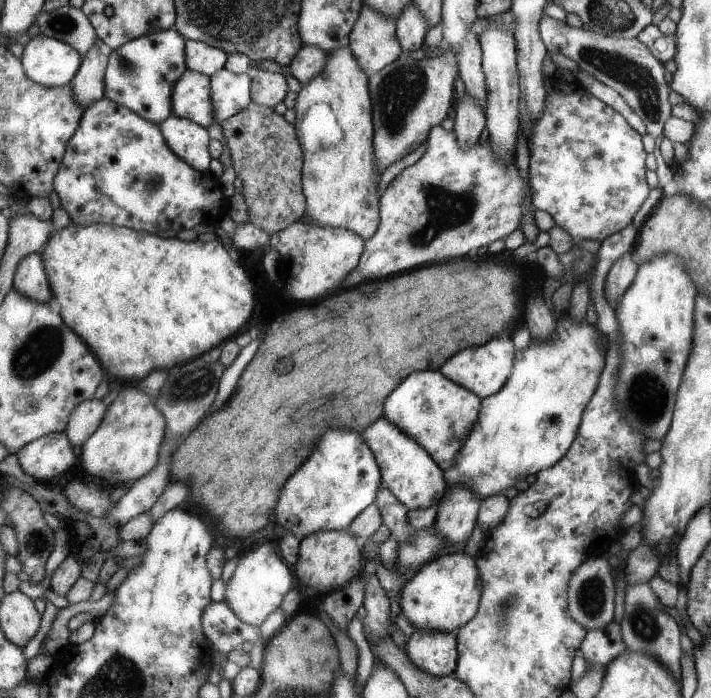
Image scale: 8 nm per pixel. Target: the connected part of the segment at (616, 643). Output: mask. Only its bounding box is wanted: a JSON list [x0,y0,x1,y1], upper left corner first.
[581,622,625,666]

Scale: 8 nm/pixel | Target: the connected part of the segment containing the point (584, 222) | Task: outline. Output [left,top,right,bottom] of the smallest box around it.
[526,77,647,240]

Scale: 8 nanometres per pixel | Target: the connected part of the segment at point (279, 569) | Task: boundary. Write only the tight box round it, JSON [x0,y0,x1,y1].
[224,542,293,627]

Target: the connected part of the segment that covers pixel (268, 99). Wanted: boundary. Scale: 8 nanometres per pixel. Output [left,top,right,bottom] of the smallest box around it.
[251,71,287,106]

